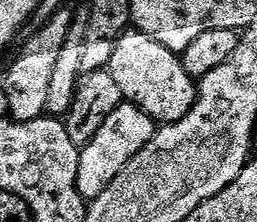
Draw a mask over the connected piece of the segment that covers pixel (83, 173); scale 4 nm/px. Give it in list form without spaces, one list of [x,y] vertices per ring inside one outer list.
[[[123,101],[114,110],[112,117],[108,117],[108,121],[100,125],[100,133],[96,133],[96,137],[92,137],[92,141],[79,152],[77,187],[83,199],[98,199],[100,193],[104,193],[104,189],[108,189],[108,185],[112,185],[115,177],[136,157],[136,153],[140,153],[140,149],[144,149],[144,145],[152,141],[155,130],[155,121],[148,117],[148,113],[144,113],[136,105]]]

